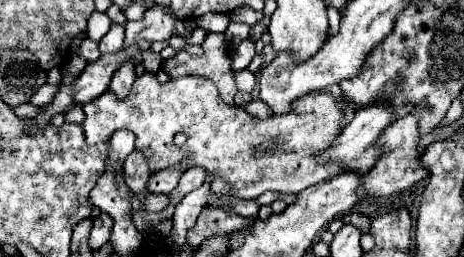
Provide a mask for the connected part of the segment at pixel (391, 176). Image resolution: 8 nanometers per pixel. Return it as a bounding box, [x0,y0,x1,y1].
[363,117,427,199]

